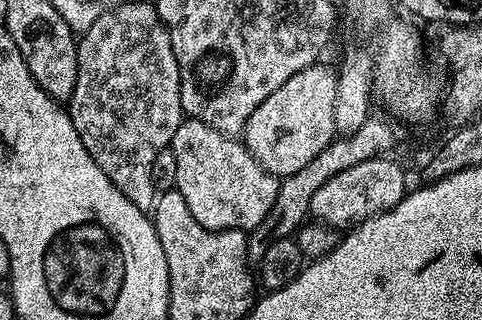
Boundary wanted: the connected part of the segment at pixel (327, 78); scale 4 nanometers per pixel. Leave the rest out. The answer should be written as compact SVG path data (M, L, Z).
M319 60L314 65L296 72L285 84L280 84L252 116L248 116L248 124L244 131L244 145L251 156L258 161L268 173L284 179L292 172L300 172L304 164L308 164L328 148L328 144L336 137L336 84L338 83L338 71L332 65L325 66L325 61Z

